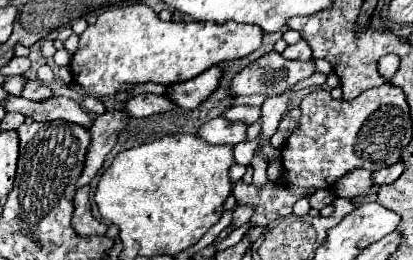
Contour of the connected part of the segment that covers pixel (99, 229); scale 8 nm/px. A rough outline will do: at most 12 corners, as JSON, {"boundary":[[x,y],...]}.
{"boundary":[[89,186],[73,198],[71,226],[77,236],[105,236],[107,226],[93,218]]}

